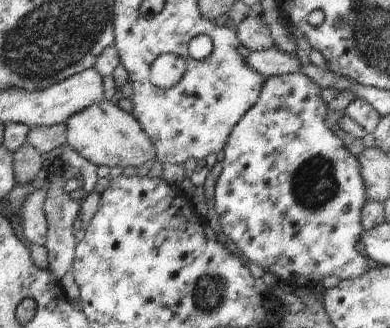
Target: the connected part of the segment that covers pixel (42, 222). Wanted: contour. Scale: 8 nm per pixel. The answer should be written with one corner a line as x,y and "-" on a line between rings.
48,189
34,190
26,199
21,210
20,225
23,237
32,244
46,246
49,222
44,210

